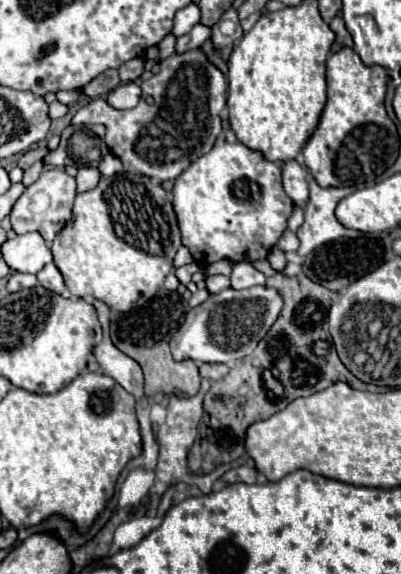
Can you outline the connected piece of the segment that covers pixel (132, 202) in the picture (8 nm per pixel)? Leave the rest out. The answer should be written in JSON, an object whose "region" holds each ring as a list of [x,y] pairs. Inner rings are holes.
{"region":[[[121,172],[101,178],[97,188],[75,196],[73,220],[53,240],[53,262],[61,270],[65,286],[73,296],[93,296],[115,312],[129,312],[131,308],[141,306],[155,296],[165,276],[173,272],[173,256],[179,246],[181,234],[167,192],[149,176]]]}

